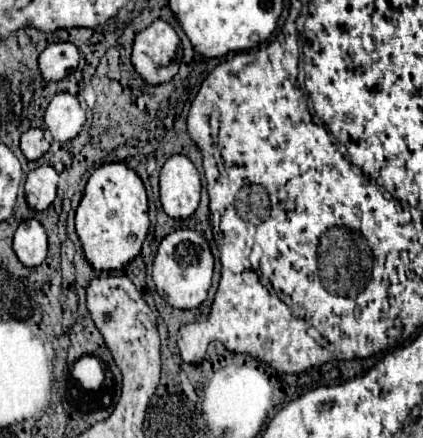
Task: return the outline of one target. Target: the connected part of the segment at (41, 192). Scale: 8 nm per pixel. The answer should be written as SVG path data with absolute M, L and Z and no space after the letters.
M39 166L27 174L25 182L25 198L29 208L43 212L55 200L57 190L57 172L51 166Z

